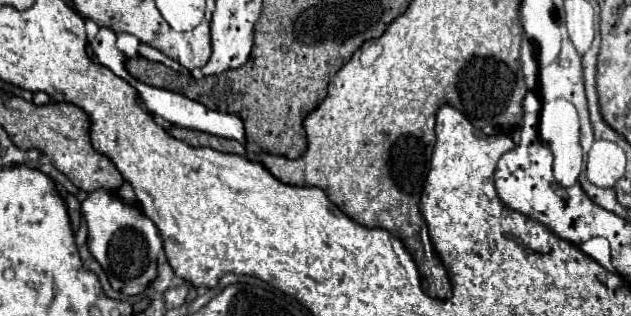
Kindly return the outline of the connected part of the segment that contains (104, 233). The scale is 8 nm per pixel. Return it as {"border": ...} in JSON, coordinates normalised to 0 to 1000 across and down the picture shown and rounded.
{"border":[[[155,598],[130,636],[130,674],[139,712],[139,788],[146,813],[174,870],[174,902],[197,934],[219,934],[247,877],[247,807],[257,794],[257,756],[244,706],[219,649],[200,649],[177,604]]]}

